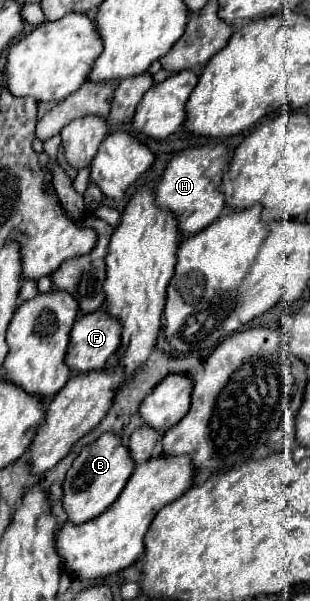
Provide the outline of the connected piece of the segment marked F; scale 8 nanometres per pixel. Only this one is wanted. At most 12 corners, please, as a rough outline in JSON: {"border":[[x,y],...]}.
{"border":[[102,309],[80,315],[66,365],[104,369],[120,347],[120,323]]}

